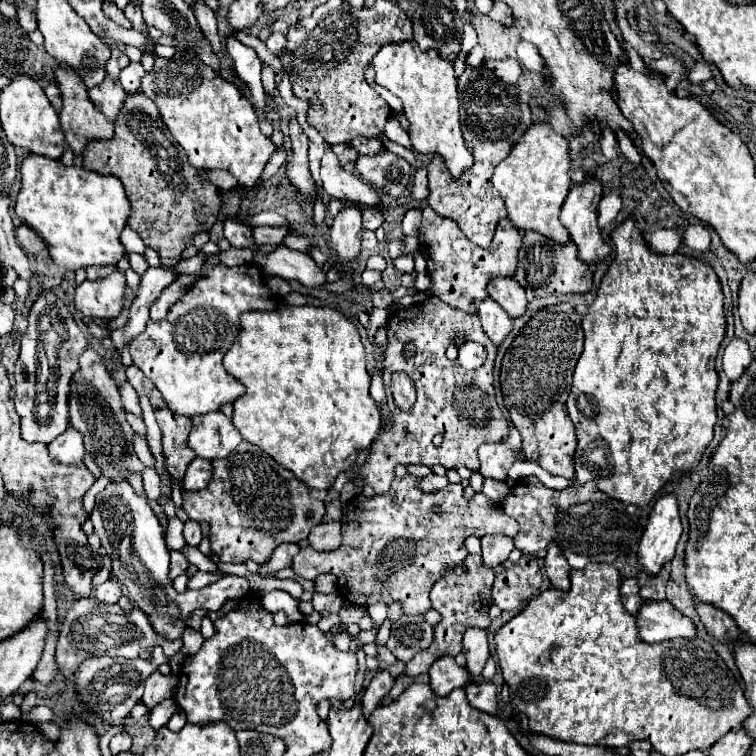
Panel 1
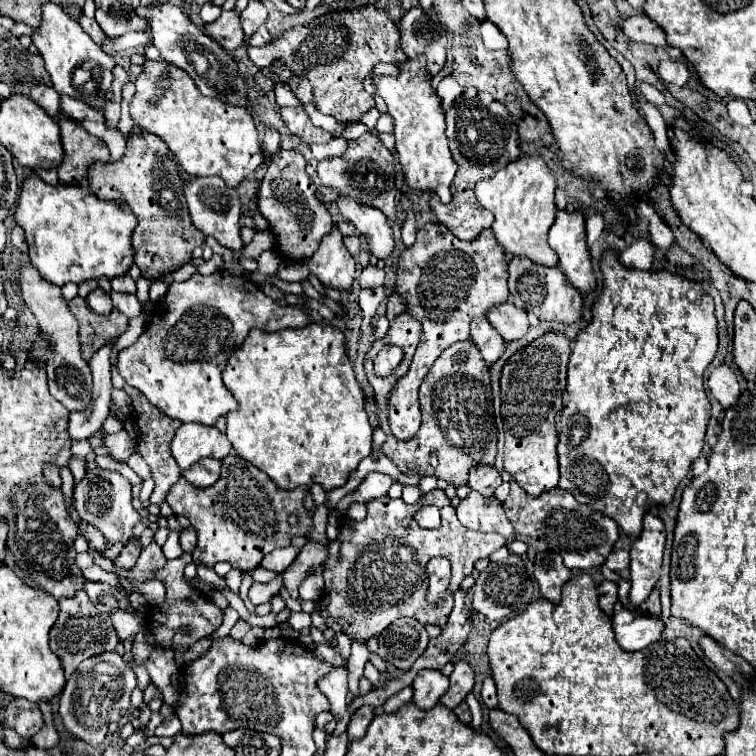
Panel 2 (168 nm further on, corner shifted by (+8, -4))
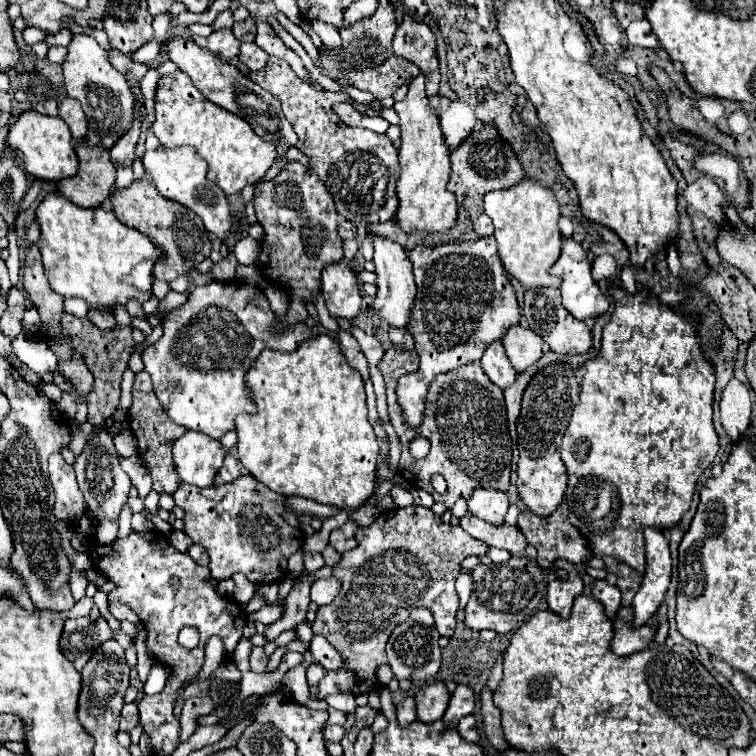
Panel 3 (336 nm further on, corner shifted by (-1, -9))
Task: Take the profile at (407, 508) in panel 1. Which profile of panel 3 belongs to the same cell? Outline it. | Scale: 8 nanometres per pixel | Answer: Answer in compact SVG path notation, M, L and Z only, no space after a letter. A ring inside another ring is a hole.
M422 506L394 508L388 512L382 512L370 526L360 528L356 532L356 540L358 540L358 546L350 552L344 552L342 560L336 564L336 570L334 570L336 578L342 582L338 596L330 604L318 608L316 620L312 624L314 634L324 634L326 640L344 658L342 670L328 672L324 680L320 682L320 692L318 692L320 700L336 692L370 694L372 690L376 690L378 688L378 682L374 676L376 668L388 662L384 656L386 654L384 646L394 626L406 622L414 608L428 608L434 614L434 622L436 622L440 636L450 638L454 634L456 612L460 608L454 580L462 572L462 560L470 554L486 554L490 548L488 544L466 534L460 526L444 524L440 516L436 516L430 508L422 508Z

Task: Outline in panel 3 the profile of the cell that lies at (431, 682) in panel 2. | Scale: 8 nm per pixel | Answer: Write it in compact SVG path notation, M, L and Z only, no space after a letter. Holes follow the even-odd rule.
M430 680L428 684L422 684L422 688L416 694L416 718L424 722L440 720L448 708L450 696L452 694L440 680Z

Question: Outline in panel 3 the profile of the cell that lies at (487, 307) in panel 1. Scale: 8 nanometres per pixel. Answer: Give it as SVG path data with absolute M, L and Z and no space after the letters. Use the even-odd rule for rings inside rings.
M500 340L496 344L490 344L486 348L486 352L484 352L484 356L482 356L480 362L482 362L482 368L488 374L488 378L496 386L500 386L502 390L508 388L514 382L516 370L512 368L512 364L510 364L510 360L508 360L508 356L506 356L504 346L502 346Z

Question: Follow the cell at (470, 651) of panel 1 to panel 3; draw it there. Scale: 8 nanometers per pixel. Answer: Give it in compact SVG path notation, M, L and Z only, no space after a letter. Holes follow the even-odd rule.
M458 684L458 688L452 694L450 706L444 714L444 722L448 726L456 726L462 716L468 716L468 714L474 712L474 706L476 706L476 698L474 698L472 688L468 688L464 684Z

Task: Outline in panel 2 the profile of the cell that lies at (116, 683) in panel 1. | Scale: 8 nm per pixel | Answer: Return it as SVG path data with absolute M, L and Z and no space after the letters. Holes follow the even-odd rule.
M105 651L101 655L85 659L77 667L77 671L67 679L65 689L59 695L59 713L67 731L93 747L101 745L105 741L109 723L119 721L129 711L129 697L135 689L135 683L135 673L115 651Z

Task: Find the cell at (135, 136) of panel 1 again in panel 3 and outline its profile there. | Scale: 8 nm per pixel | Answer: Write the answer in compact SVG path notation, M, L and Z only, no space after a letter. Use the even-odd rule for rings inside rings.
M148 176L134 180L124 190L114 190L110 194L110 202L116 218L146 234L160 248L160 260L156 260L152 268L154 278L172 282L176 276L190 272L198 262L210 256L212 242L202 220L194 212L188 212L188 208L184 208L182 204L176 204L174 200L164 200L164 196L156 192L156 186L152 184L152 180L148 180Z

